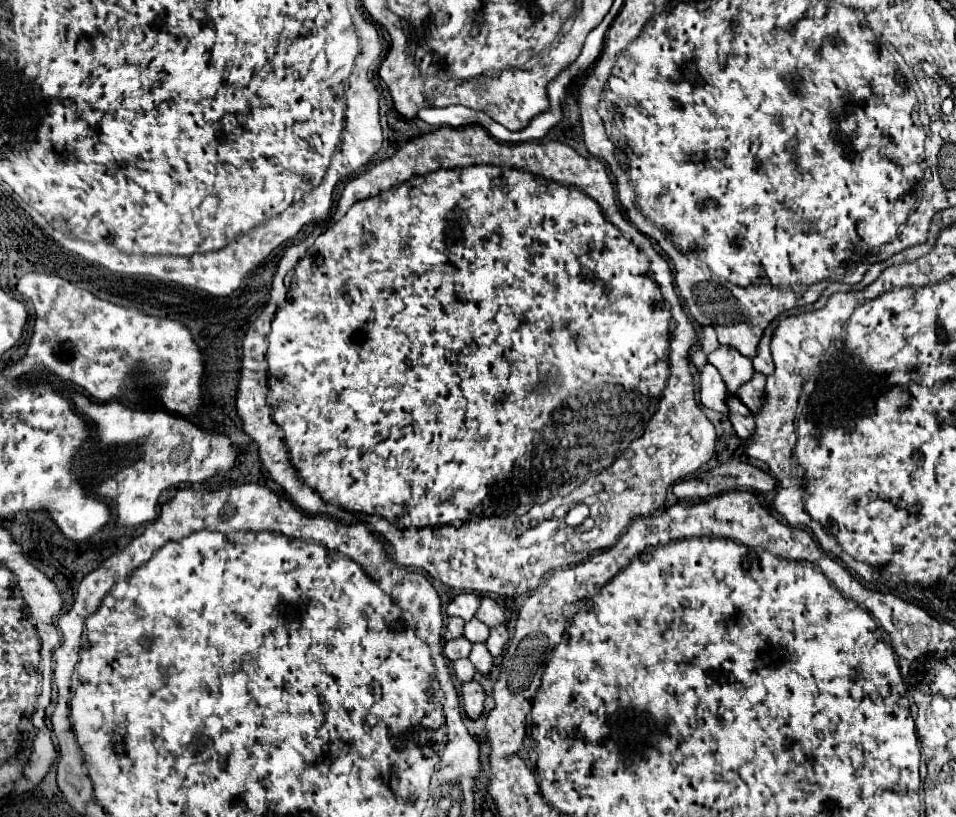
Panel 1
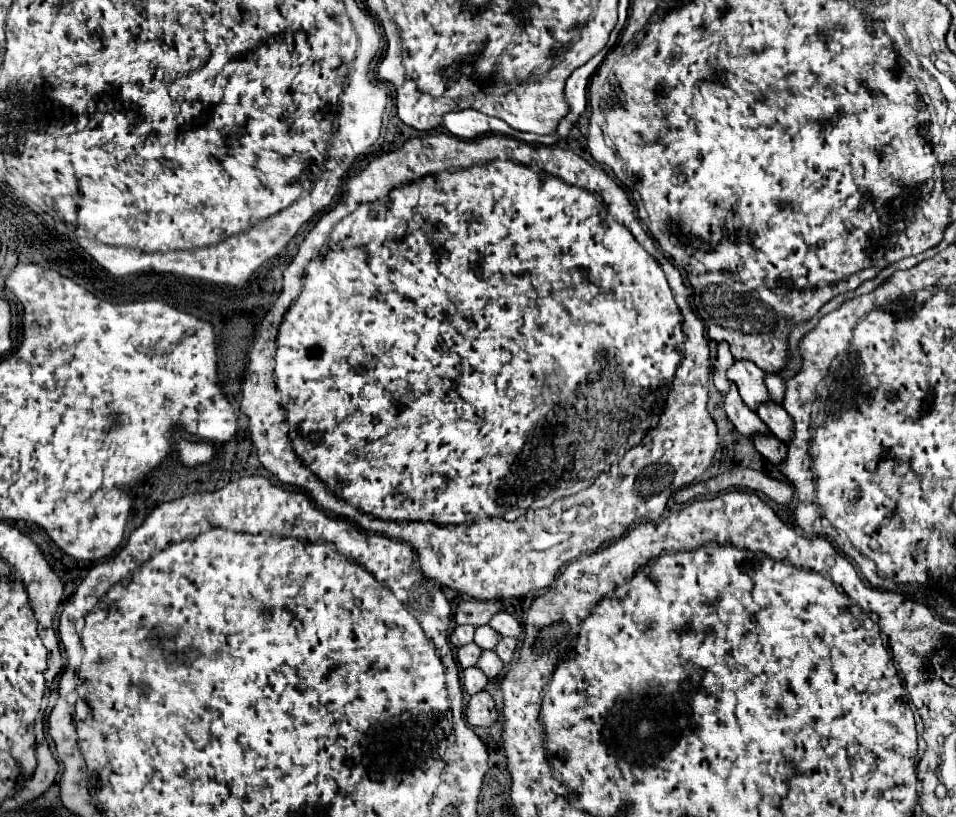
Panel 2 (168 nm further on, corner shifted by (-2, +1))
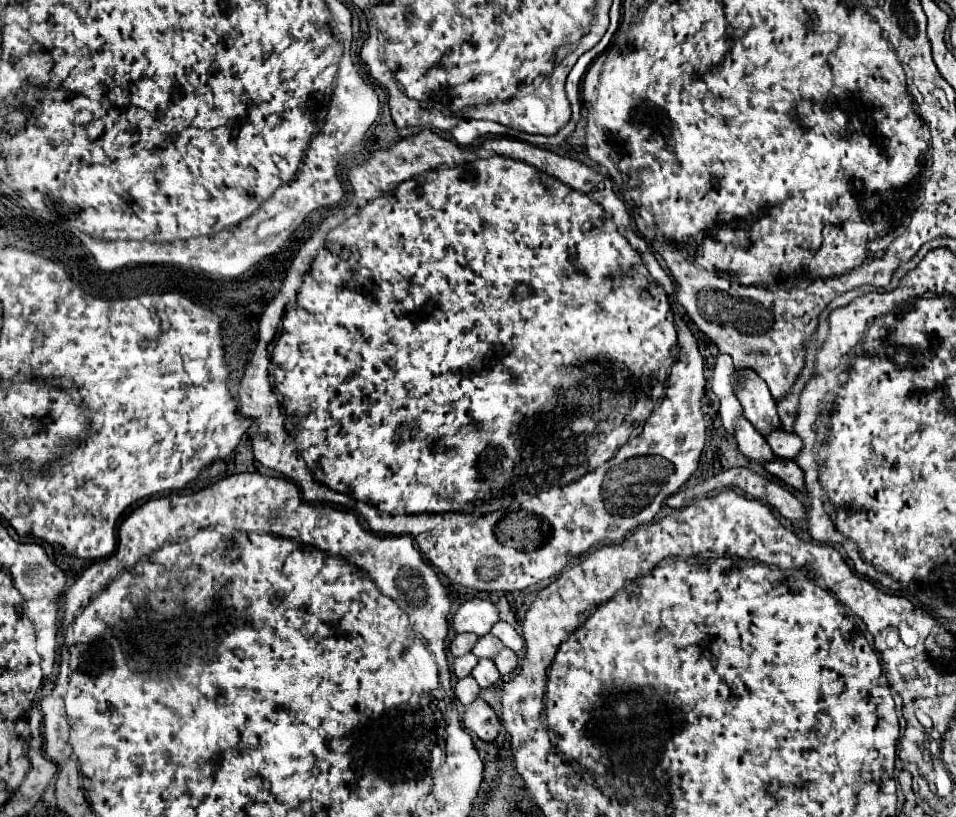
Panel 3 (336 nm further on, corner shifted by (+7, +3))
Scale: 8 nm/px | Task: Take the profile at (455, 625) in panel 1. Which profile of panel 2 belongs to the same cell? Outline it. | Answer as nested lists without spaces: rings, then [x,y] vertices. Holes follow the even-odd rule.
[[[457,626],[451,634],[451,644],[453,646],[465,646],[465,644],[471,644],[473,642],[473,634],[475,634],[475,628],[473,626]]]

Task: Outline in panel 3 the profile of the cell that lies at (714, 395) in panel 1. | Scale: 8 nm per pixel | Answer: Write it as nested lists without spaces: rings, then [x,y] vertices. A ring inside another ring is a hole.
[[[738,416],[734,420],[734,438],[738,440],[740,452],[756,462],[764,462],[764,458],[774,456],[766,438],[744,416]]]

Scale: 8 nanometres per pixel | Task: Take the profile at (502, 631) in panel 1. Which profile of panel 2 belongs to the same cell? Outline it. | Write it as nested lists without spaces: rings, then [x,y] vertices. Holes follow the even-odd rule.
[[[503,638],[499,642],[499,646],[495,648],[497,656],[505,662],[505,664],[511,664],[513,662],[513,656],[515,656],[515,648],[517,648],[517,640],[515,638]]]

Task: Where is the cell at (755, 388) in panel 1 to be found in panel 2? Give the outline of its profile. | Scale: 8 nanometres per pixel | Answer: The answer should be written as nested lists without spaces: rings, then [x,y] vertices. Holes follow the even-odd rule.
[[[769,400],[767,406],[759,406],[757,414],[767,424],[769,432],[773,432],[777,436],[777,440],[787,444],[787,440],[793,438],[793,420],[791,420],[791,416],[783,408],[779,408],[773,400]]]

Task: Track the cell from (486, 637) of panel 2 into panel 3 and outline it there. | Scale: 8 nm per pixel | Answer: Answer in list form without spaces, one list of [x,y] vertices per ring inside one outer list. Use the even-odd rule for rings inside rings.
[[[484,634],[484,636],[480,636],[478,642],[474,644],[472,652],[474,652],[478,658],[494,658],[502,648],[504,648],[504,646],[502,646],[502,642],[500,642],[496,636]]]

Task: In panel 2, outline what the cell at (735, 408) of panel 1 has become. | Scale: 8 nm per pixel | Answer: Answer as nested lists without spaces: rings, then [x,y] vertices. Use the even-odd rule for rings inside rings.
[[[767,434],[767,436],[755,436],[753,438],[755,448],[775,466],[779,466],[785,460],[785,452],[787,452],[787,444],[779,442],[775,436]]]

